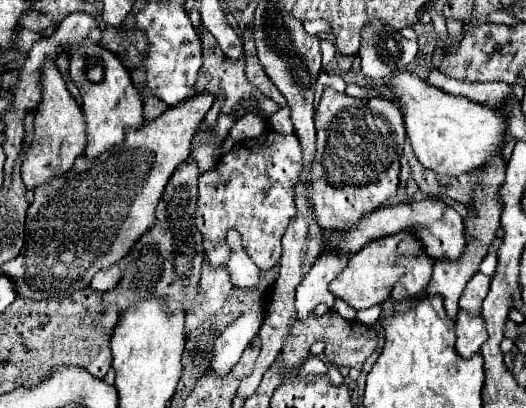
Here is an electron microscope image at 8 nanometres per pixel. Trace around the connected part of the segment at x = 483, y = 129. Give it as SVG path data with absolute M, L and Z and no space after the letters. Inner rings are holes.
M406 70L396 72L390 78L390 86L394 88L394 94L400 100L406 132L412 142L414 154L420 158L424 168L434 170L436 174L460 176L474 168L482 168L488 156L492 156L506 138L508 106L490 108L486 104L472 102L462 96L446 94L438 88L428 86L418 76ZM430 96L432 104L428 104Z

